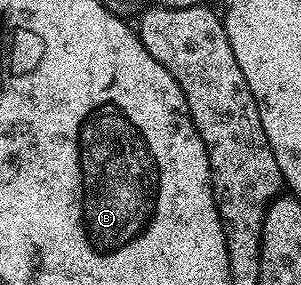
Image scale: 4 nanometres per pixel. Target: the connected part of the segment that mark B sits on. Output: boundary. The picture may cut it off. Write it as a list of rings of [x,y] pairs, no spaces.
[[[100,101],[100,105],[92,105],[84,117],[80,117],[80,125],[76,125],[76,185],[80,185],[80,233],[84,236],[84,245],[96,253],[96,257],[112,257],[120,253],[120,249],[128,249],[128,245],[136,245],[136,241],[148,237],[152,225],[156,225],[156,213],[160,213],[160,193],[164,189],[164,173],[160,173],[160,161],[148,145],[148,137],[144,137],[144,129],[128,117],[128,109],[120,109],[116,101]]]

